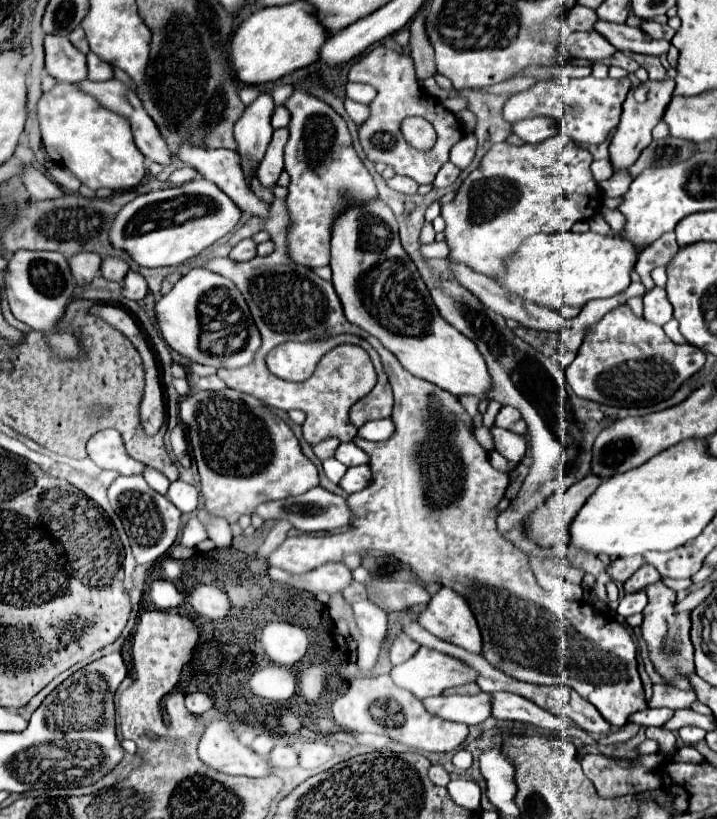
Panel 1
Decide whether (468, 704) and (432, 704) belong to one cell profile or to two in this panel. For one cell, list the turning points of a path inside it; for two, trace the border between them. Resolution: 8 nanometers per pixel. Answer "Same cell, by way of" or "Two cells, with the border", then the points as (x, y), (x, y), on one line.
Same cell, by way of (446, 701)

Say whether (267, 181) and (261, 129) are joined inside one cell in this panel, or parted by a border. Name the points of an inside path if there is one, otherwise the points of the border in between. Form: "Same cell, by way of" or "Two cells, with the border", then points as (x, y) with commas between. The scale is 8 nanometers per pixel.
Two cells, with the border (256, 170), (257, 166), (259, 165), (259, 162), (264, 158), (265, 152), (267, 151), (267, 146), (270, 144), (273, 132), (275, 130)

